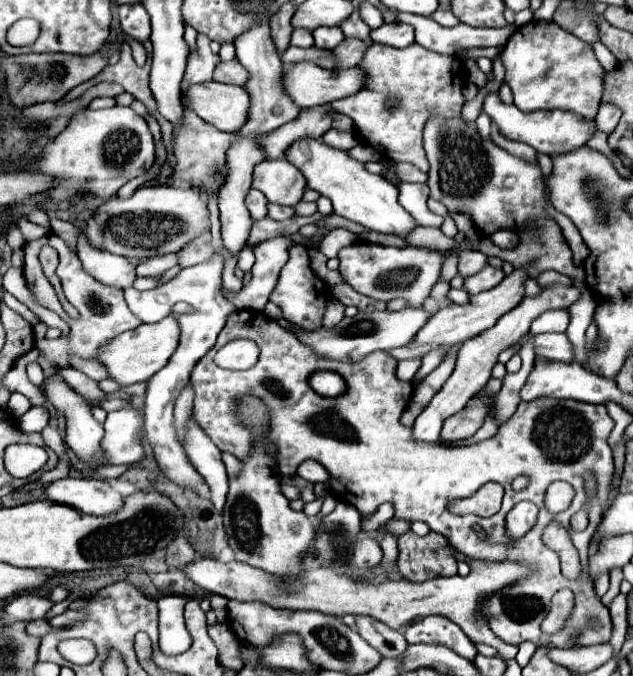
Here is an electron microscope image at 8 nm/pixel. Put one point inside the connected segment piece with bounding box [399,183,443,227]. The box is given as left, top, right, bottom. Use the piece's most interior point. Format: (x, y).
(413, 196)

